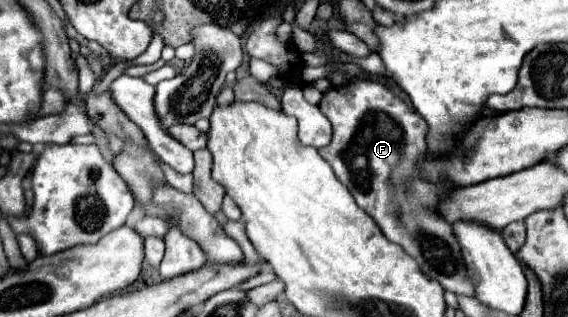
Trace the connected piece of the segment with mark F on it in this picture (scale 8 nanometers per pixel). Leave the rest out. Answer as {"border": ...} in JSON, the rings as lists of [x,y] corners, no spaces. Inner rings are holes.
{"border":[[[358,78],[346,90],[348,92],[332,88],[330,92],[322,94],[322,100],[318,104],[320,112],[332,122],[334,128],[334,138],[328,146],[318,150],[320,156],[332,166],[336,178],[350,190],[358,206],[376,220],[384,236],[390,242],[400,244],[420,264],[426,276],[438,280],[444,286],[444,290],[450,290],[456,296],[474,296],[474,286],[466,276],[466,264],[462,260],[462,252],[458,248],[454,230],[434,212],[438,186],[430,182],[426,184],[418,176],[416,160],[418,156],[426,154],[426,132],[428,132],[426,120],[422,120],[422,116],[418,116],[404,100],[394,96],[380,82]]]}

